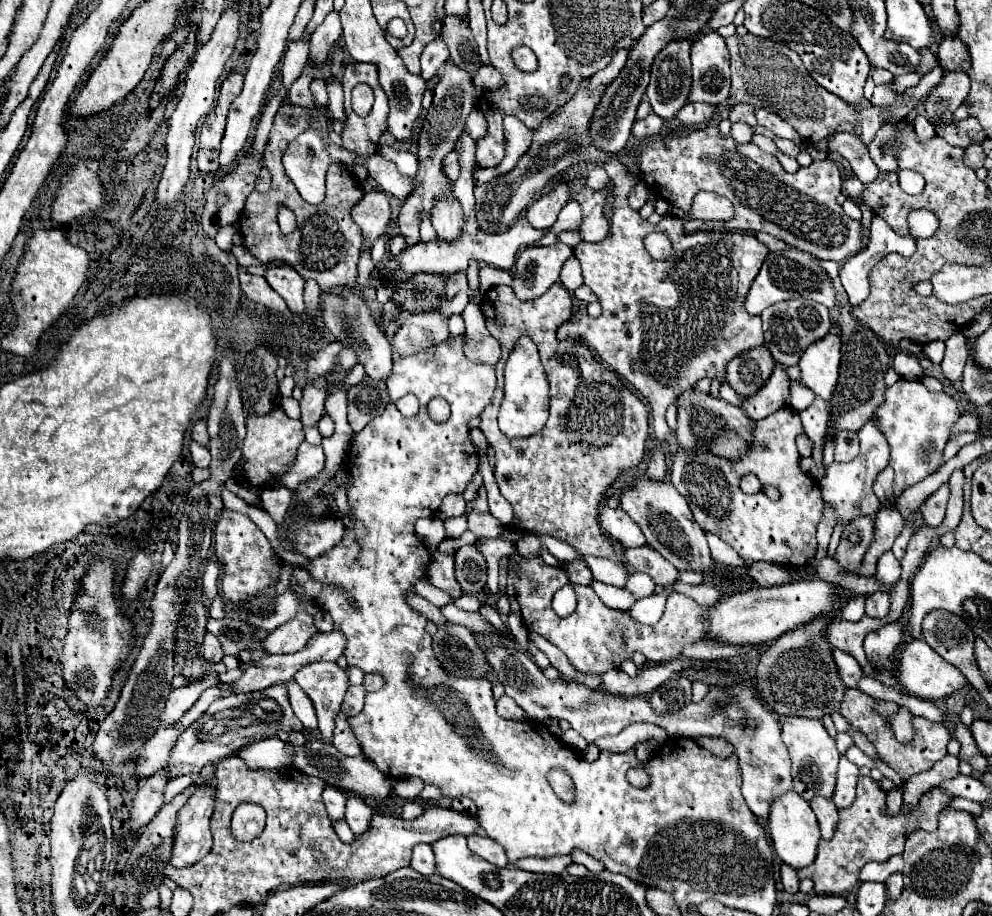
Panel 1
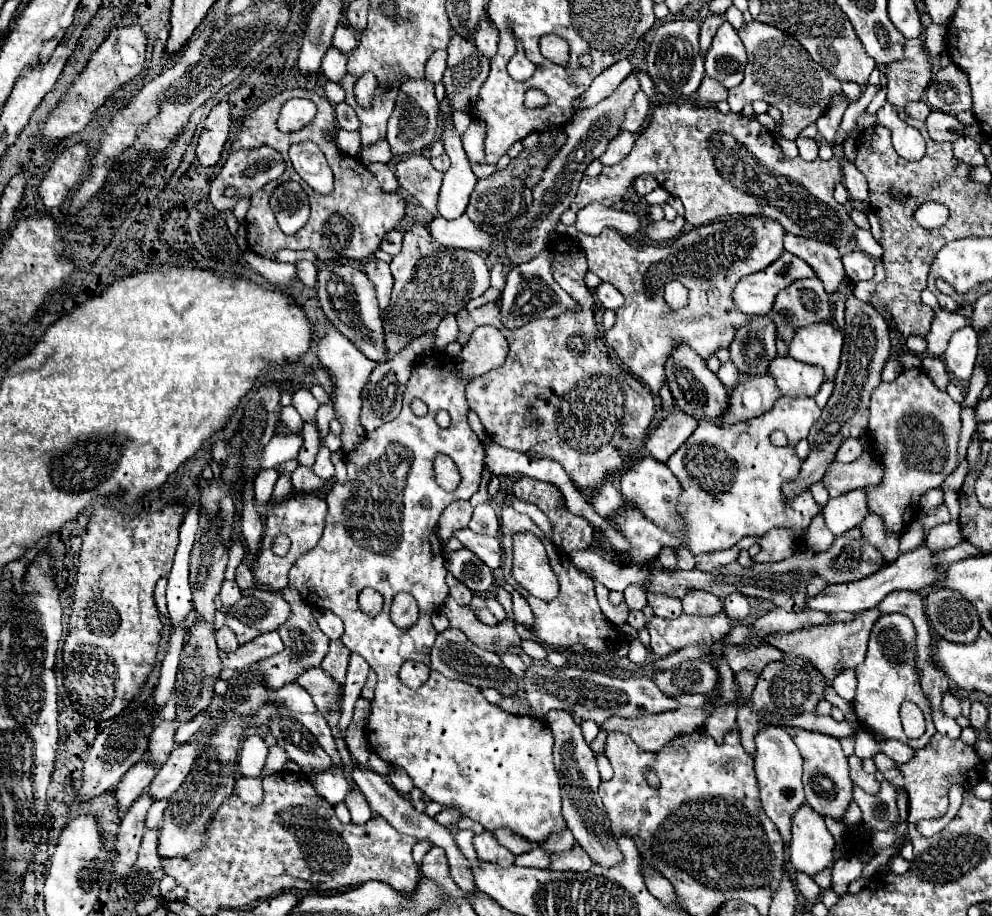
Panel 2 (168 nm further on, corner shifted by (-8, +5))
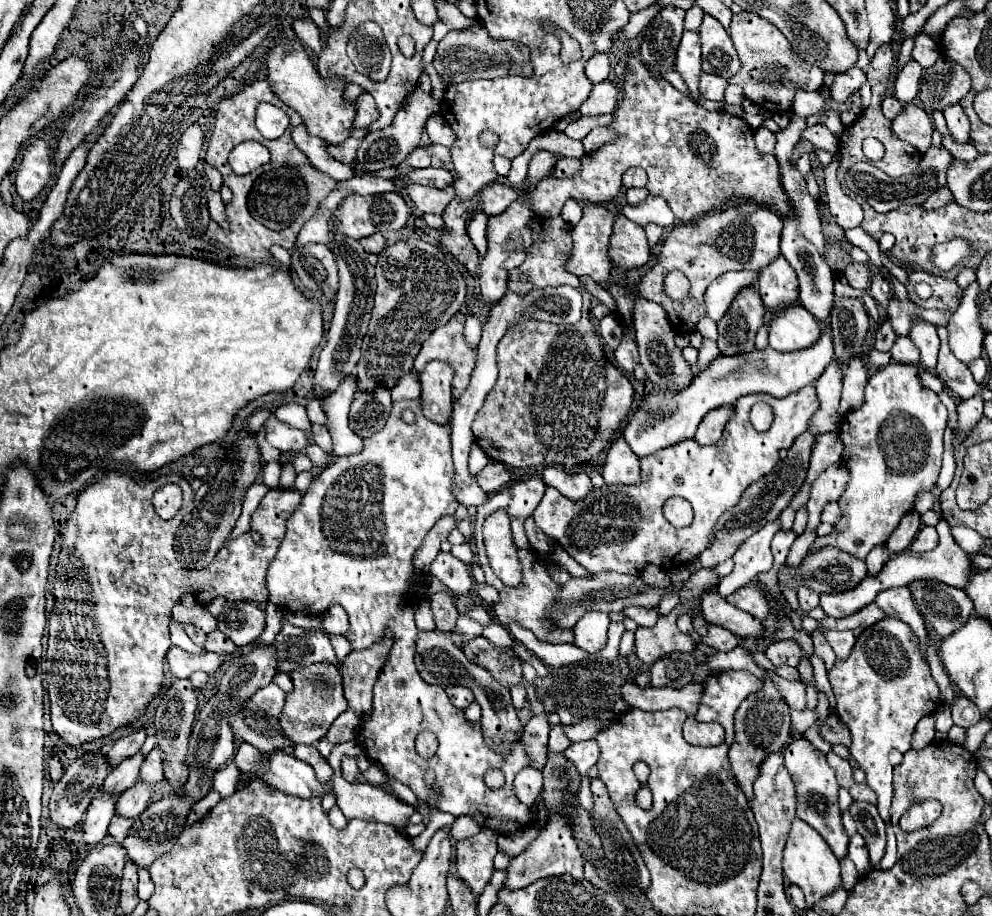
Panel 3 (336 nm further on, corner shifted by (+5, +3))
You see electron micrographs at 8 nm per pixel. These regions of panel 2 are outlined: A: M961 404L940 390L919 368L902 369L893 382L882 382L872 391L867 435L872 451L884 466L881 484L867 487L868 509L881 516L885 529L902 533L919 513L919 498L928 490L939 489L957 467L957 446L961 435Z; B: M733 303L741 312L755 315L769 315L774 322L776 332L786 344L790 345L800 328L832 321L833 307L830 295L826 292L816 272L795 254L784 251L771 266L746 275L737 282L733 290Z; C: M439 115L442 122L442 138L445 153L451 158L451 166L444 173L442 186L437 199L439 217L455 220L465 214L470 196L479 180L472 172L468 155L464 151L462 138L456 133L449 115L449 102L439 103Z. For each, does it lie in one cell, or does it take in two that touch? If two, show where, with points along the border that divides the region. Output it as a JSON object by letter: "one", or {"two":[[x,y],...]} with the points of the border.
{"A":"one","B":{"two":[[816,277],[800,278],[793,281],[773,299],[769,314]]},"C":"one"}

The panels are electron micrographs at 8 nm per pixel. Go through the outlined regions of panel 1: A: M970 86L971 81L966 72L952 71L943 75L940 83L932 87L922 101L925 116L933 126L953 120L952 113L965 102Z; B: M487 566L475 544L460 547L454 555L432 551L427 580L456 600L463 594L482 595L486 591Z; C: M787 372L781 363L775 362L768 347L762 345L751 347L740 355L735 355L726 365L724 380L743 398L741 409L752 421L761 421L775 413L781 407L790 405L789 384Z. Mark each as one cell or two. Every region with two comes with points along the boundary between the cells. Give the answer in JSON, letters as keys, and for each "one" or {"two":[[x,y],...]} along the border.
{"A":"one","B":{"two":[[453,555],[455,581],[463,593]]},"C":{"two":[[775,362],[767,379],[754,392],[743,398]]}}

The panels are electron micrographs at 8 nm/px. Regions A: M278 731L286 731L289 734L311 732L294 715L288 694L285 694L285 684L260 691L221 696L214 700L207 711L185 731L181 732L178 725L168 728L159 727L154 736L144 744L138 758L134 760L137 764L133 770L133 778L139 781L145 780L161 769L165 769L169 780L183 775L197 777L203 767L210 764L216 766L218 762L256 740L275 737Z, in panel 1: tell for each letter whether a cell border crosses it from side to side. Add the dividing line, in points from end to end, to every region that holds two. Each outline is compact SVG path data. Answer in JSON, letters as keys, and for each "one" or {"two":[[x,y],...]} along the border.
{"A":{"two":[[181,732],[169,751],[165,768]]}}

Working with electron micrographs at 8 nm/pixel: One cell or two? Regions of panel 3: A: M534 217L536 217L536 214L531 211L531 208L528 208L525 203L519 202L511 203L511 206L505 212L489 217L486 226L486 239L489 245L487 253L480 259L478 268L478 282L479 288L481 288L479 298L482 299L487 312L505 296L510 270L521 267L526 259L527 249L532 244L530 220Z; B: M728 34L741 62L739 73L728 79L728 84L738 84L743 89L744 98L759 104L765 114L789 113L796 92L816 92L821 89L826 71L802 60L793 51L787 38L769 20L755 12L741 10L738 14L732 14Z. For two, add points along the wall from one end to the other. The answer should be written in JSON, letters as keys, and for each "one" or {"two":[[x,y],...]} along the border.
{"A":"one","B":"one"}

